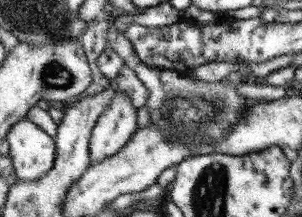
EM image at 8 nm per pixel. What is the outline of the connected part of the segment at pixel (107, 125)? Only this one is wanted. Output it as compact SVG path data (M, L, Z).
M118 89L106 113L96 124L90 144L91 165L118 154L138 130L138 112Z

